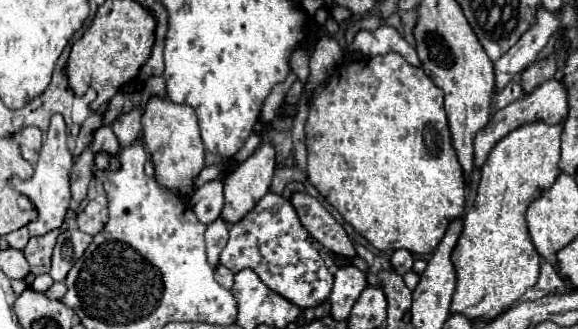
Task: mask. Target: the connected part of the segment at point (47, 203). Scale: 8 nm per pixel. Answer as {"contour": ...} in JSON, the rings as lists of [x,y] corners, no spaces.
{"contour":[[[54,113],[50,119],[50,127],[46,131],[46,139],[42,145],[34,175],[28,181],[16,181],[16,189],[34,203],[36,213],[38,213],[38,219],[34,223],[28,223],[30,235],[46,235],[48,231],[60,227],[70,207],[70,169],[74,165],[74,159],[66,147],[66,137],[68,133],[66,133],[64,117],[60,113]]]}

